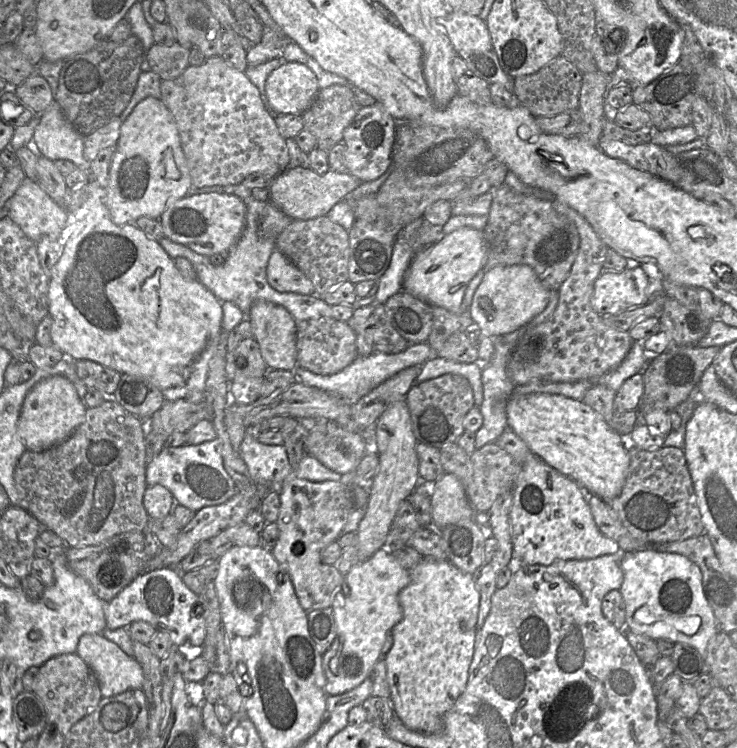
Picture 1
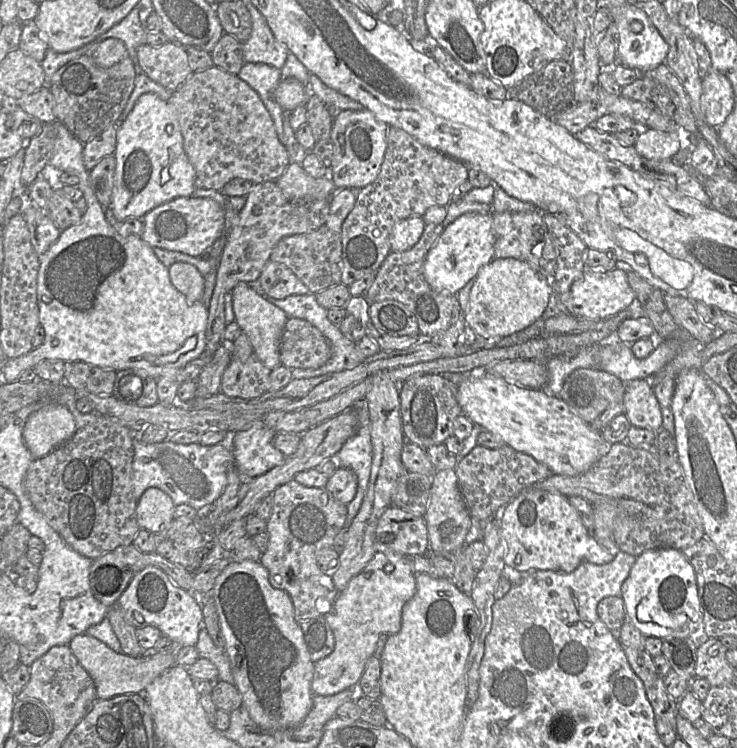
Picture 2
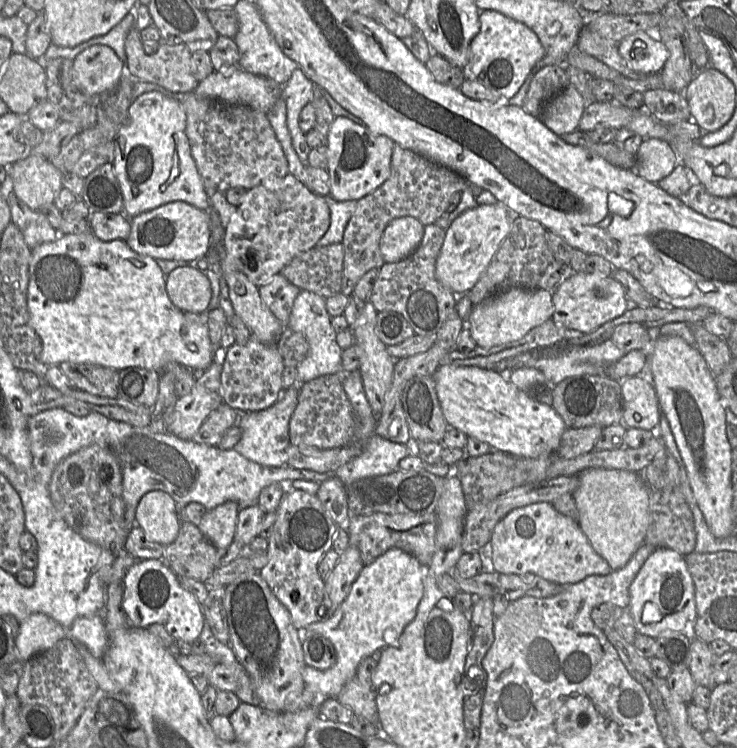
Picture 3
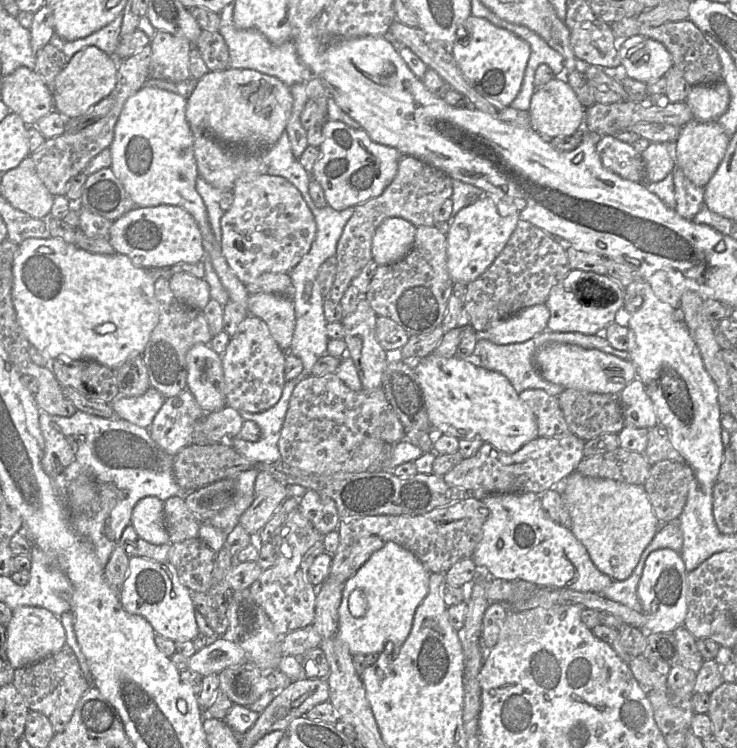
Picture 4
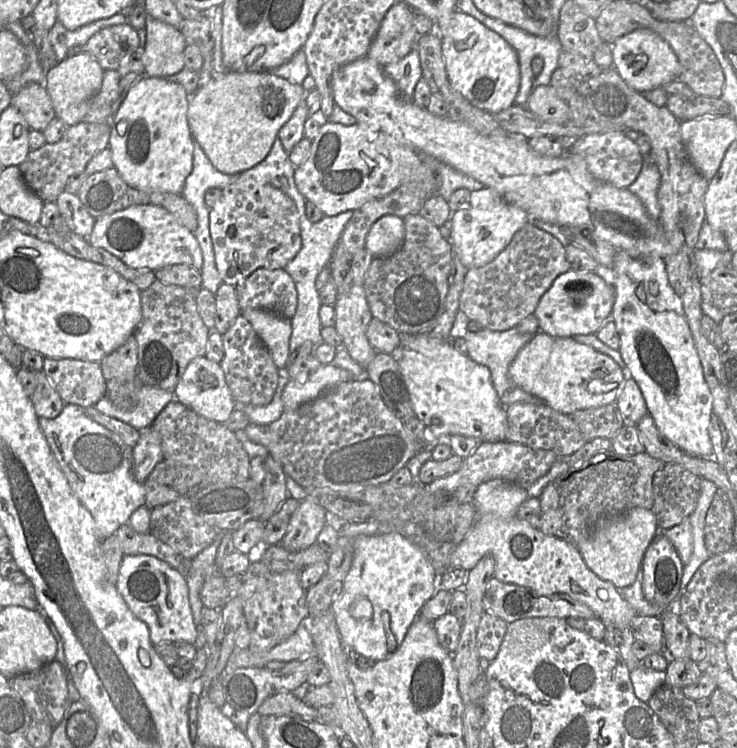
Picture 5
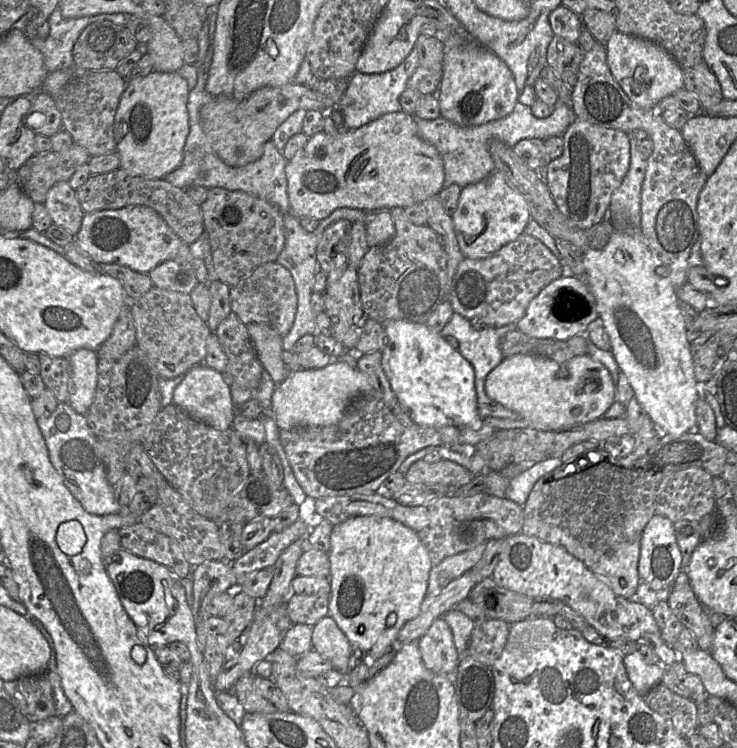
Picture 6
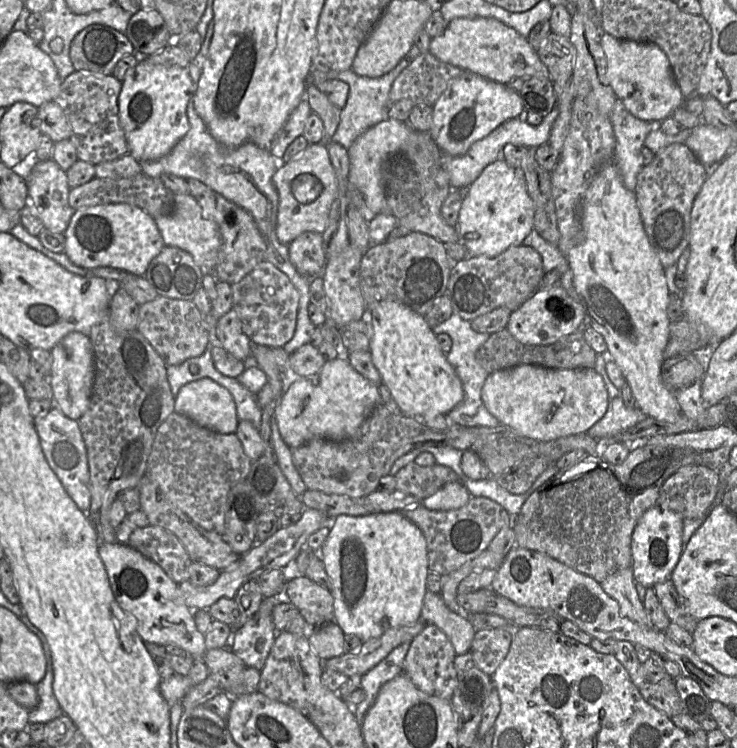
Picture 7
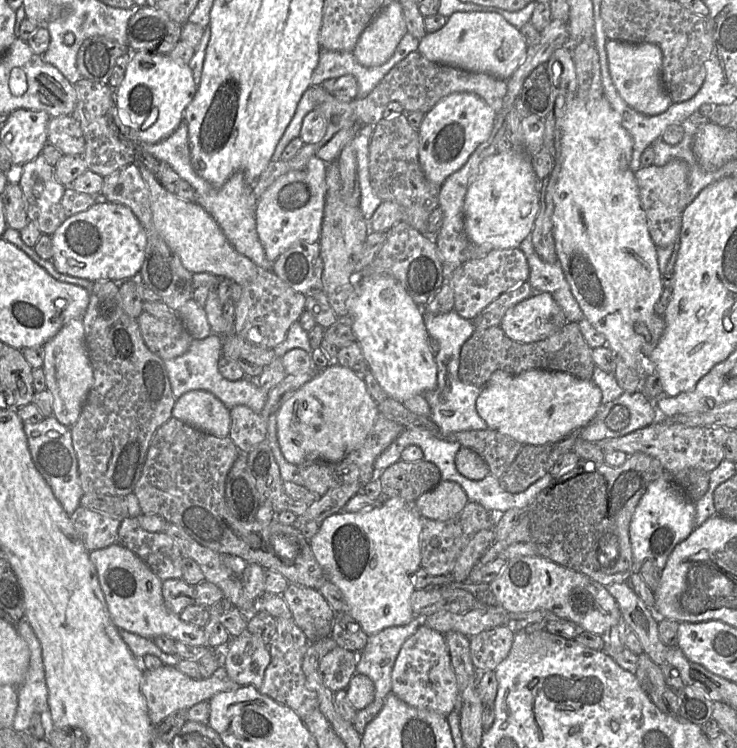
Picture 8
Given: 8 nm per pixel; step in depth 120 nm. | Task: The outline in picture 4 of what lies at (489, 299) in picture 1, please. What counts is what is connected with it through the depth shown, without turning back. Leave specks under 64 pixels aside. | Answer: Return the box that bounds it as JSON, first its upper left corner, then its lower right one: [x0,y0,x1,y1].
[477,303,549,345]

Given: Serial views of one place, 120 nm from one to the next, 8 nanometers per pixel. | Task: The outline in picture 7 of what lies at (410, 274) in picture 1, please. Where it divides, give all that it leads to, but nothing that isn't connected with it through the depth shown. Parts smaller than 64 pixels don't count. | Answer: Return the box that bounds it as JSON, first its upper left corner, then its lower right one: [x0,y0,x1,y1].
[457,158,534,256]

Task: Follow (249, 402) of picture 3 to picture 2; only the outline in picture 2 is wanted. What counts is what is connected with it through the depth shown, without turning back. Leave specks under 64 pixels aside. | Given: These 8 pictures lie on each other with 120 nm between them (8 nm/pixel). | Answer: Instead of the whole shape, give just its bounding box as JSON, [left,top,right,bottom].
[221,354,271,400]

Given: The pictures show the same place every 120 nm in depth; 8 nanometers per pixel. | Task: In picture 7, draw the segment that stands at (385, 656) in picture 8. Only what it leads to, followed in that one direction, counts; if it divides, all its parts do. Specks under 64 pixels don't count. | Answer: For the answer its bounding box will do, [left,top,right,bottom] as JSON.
[352,642,411,725]

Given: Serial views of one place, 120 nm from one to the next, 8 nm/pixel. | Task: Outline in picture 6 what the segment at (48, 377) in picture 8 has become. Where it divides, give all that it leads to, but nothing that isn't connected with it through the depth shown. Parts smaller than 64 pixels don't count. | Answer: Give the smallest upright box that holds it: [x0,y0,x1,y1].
[67,348,97,414]

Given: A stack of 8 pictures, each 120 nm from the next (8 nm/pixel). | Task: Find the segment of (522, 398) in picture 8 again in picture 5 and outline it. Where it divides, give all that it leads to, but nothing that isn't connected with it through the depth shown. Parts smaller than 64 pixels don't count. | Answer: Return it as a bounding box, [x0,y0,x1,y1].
[508,332,625,415]

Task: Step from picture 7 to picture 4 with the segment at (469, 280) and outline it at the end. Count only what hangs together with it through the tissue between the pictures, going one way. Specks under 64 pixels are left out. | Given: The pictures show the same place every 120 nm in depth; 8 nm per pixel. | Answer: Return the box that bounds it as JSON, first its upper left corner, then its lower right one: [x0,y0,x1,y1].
[464,219,571,333]

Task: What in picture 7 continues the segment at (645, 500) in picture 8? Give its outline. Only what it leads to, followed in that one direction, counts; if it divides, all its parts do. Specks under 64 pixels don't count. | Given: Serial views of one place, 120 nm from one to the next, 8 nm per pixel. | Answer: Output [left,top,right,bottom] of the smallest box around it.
[631,504,684,588]

